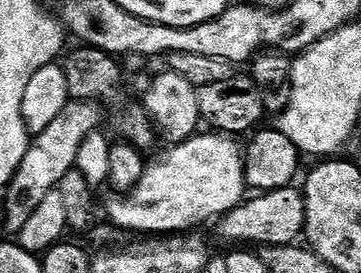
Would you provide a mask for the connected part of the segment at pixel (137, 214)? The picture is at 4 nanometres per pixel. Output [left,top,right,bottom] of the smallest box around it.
[106,132,248,236]

